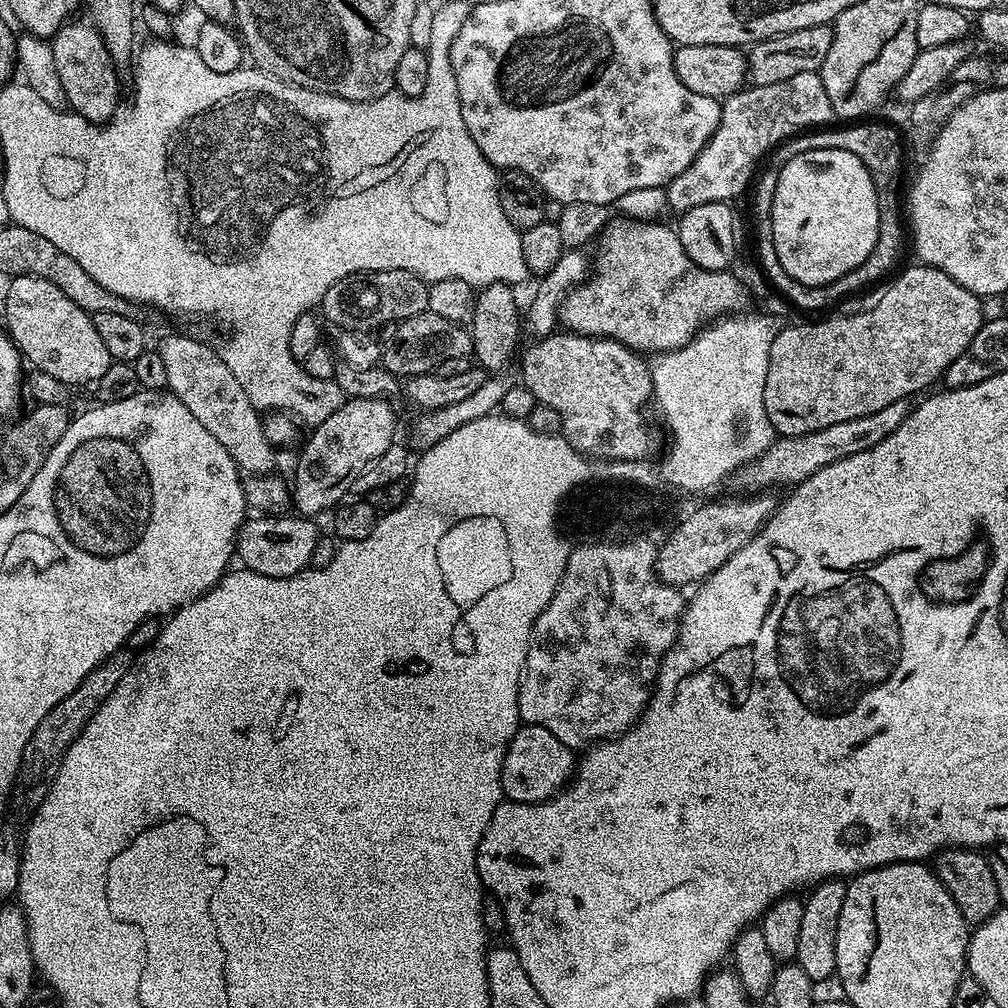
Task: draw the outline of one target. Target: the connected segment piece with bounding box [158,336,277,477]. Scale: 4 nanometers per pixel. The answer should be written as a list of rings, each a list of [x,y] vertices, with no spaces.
[[[168,336],[158,344],[158,351],[166,365],[167,391],[177,396],[182,406],[226,446],[237,466],[249,477],[275,473],[277,449],[266,438],[261,409],[250,402],[246,390],[242,390],[242,382],[234,378],[223,355],[217,349],[215,352],[204,344],[195,344],[188,336]]]

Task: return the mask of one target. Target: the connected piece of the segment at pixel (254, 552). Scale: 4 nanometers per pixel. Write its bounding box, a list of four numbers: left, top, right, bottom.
[234,514,322,578]

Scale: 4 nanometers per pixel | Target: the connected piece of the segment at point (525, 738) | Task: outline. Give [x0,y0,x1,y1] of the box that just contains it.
[500,724,573,804]

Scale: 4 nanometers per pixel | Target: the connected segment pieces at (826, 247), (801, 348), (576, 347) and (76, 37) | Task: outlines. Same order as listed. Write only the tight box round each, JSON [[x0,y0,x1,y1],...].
[[772,146,880,286],[764,262,986,437],[522,330,652,462],[50,18,122,124]]

